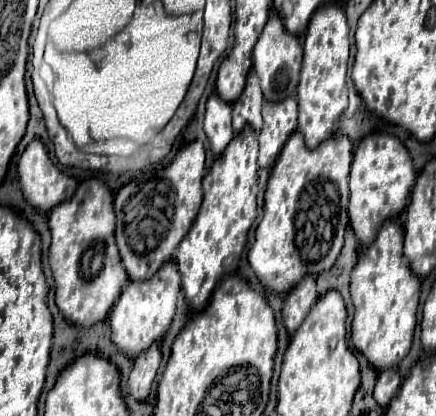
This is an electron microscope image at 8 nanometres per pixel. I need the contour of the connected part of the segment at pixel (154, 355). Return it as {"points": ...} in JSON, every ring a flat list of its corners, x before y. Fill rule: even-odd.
{"points":[[151,344,143,356,135,358,131,376,129,376,129,392,135,396,135,400,145,400,151,392,151,384,155,380,159,362,161,362,161,344]]}

